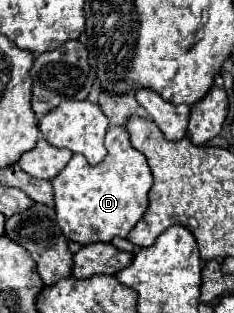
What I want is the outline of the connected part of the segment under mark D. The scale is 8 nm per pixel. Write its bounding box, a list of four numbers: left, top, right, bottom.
[51,126,153,244]

